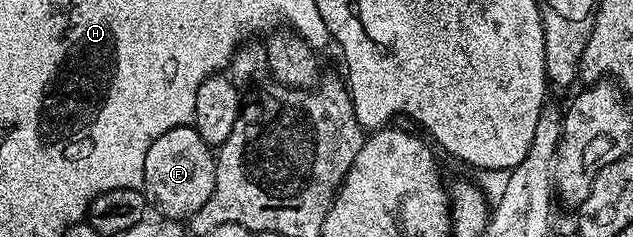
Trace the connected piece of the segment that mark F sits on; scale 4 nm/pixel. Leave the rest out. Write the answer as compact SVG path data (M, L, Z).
M187 124L174 130L166 130L154 142L150 142L150 150L146 150L146 166L144 167L144 187L149 205L161 216L171 220L187 221L214 194L216 185L216 158L214 148L204 142L194 127Z

